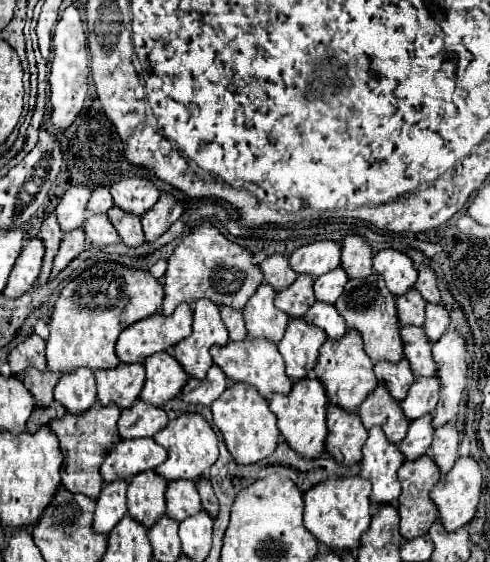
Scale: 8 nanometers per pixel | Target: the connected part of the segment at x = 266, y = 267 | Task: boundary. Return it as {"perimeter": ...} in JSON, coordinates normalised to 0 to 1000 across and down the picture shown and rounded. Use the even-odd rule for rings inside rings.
{"perimeter":[[[559,450],[543,464],[535,464],[531,479],[539,486],[539,504],[555,507],[563,518],[584,514],[608,493],[608,486],[600,486],[600,479],[592,475],[588,457],[571,450]]]}

